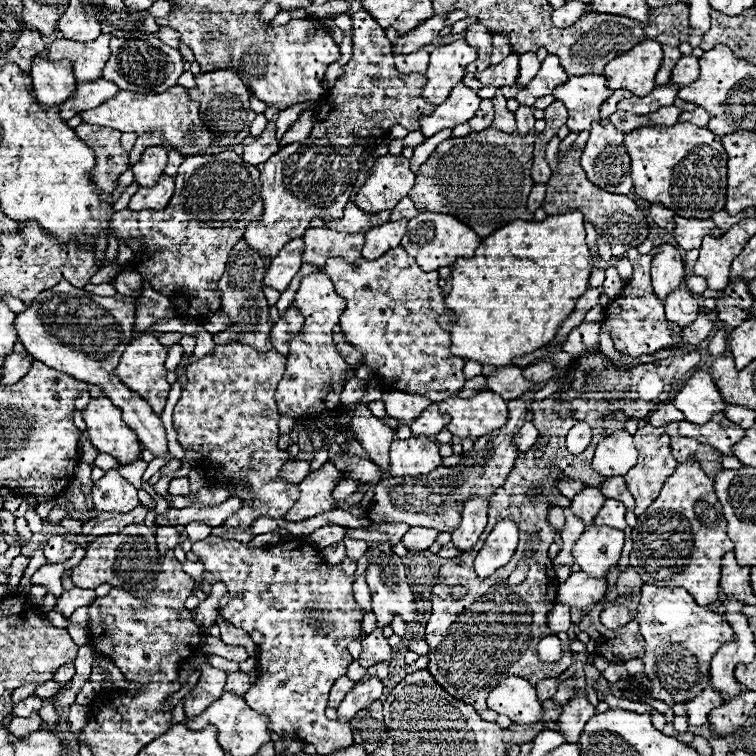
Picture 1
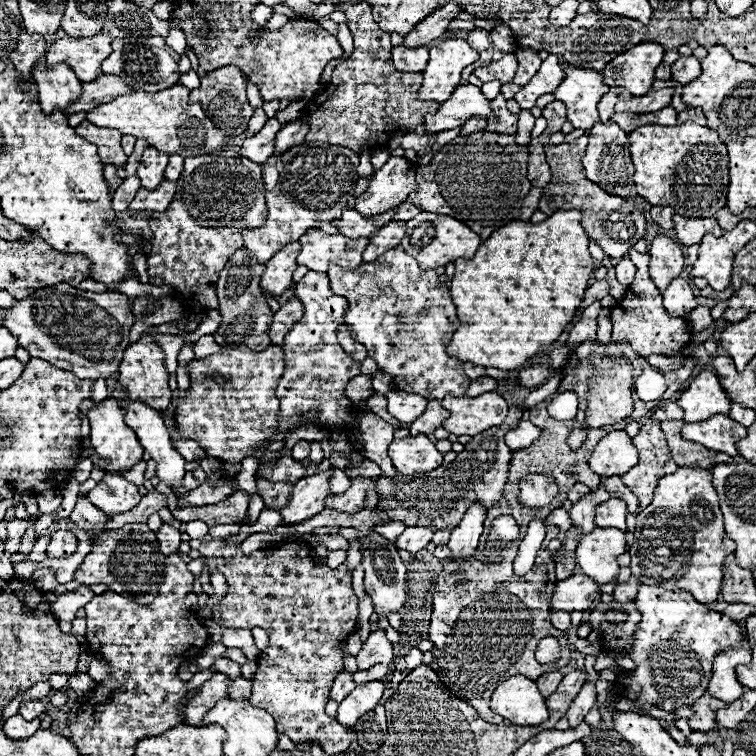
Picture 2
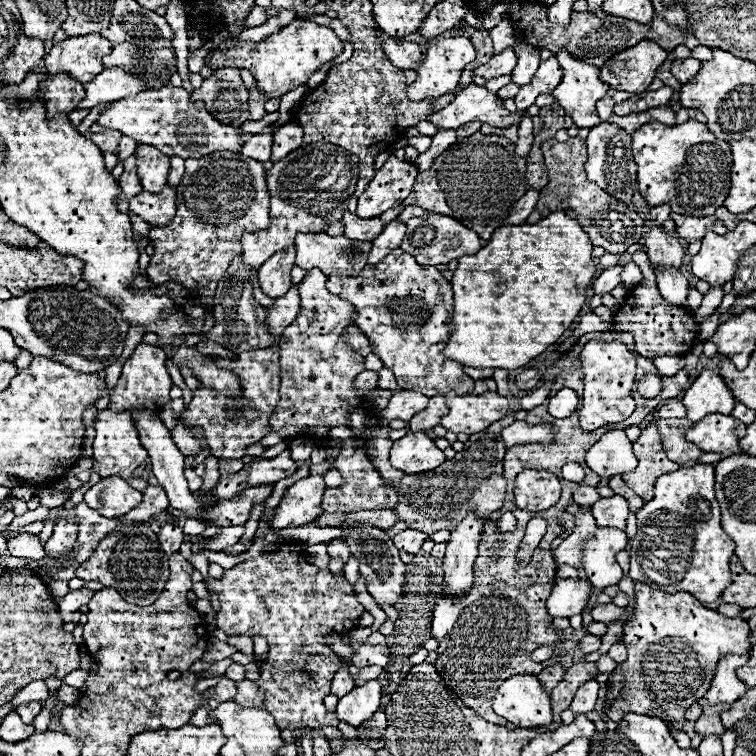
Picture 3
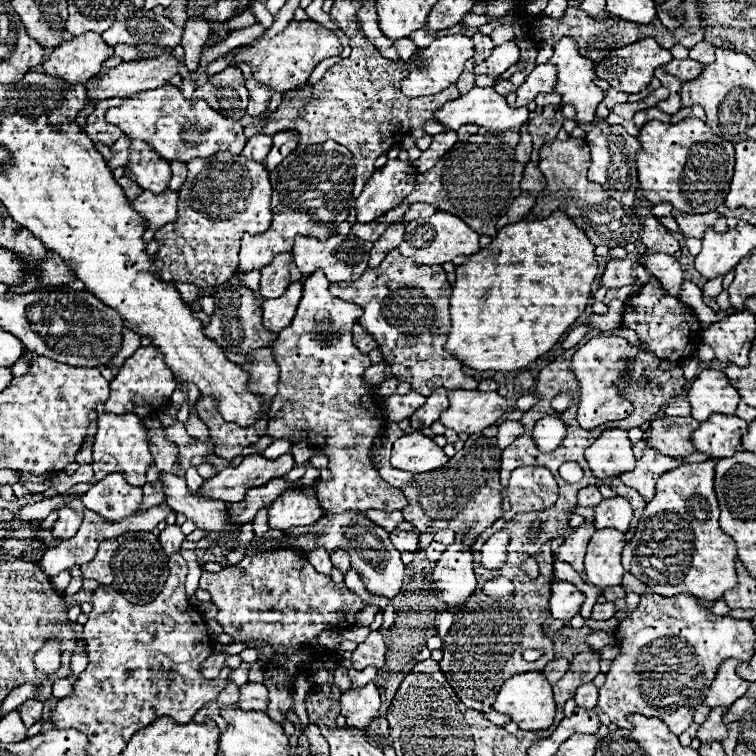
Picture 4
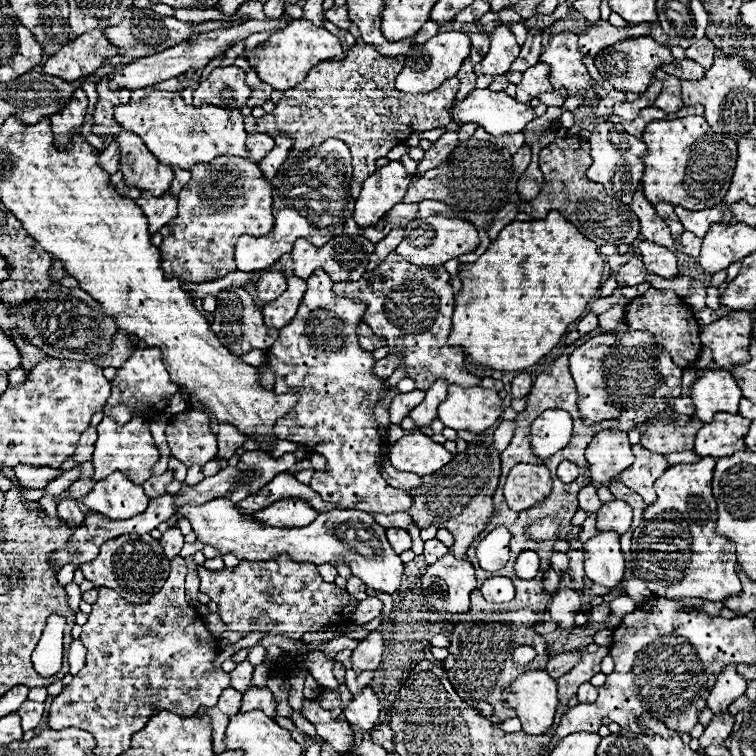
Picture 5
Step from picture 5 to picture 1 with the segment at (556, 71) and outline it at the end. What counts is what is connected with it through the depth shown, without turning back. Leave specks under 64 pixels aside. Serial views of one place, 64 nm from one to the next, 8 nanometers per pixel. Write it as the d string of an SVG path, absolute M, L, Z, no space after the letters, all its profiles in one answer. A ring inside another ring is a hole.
M596 74L570 76L562 86L554 88L554 98L564 102L568 110L566 128L570 132L590 130L590 124L600 120L600 106L612 96L612 90L606 88L606 78Z

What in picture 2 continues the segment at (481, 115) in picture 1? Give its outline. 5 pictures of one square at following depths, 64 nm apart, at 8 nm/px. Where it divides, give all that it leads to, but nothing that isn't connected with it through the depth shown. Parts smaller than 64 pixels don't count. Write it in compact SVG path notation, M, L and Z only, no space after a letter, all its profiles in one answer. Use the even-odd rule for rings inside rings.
M470 118L470 120L462 126L462 134L466 136L468 132L470 132L470 134L474 134L474 132L478 132L478 130L484 130L484 128L486 128L486 124L488 124L488 120L486 120L486 118Z

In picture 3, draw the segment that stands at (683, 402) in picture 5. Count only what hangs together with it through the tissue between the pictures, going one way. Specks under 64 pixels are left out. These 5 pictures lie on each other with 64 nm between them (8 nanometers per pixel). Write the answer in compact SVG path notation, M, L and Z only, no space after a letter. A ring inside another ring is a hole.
M668 400L664 406L656 410L656 418L684 418L686 408L682 406L680 400Z

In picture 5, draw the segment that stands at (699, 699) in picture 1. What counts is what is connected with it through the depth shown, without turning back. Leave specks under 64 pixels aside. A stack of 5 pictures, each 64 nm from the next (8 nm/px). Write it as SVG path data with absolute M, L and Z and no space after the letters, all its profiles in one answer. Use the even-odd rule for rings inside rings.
M728 712L716 714L710 720L710 724L704 728L704 734L698 738L700 740L700 750L704 750L710 744L722 744L730 736L732 724L734 724L734 718Z

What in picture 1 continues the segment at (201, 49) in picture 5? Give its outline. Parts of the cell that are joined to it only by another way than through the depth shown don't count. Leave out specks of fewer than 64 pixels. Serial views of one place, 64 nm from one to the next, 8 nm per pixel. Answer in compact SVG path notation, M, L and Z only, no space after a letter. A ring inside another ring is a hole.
M100 78L100 82L76 82L74 94L60 104L60 118L70 120L72 116L80 114L80 110L90 110L94 106L100 106L100 102L106 102L108 98L118 94L118 86Z

